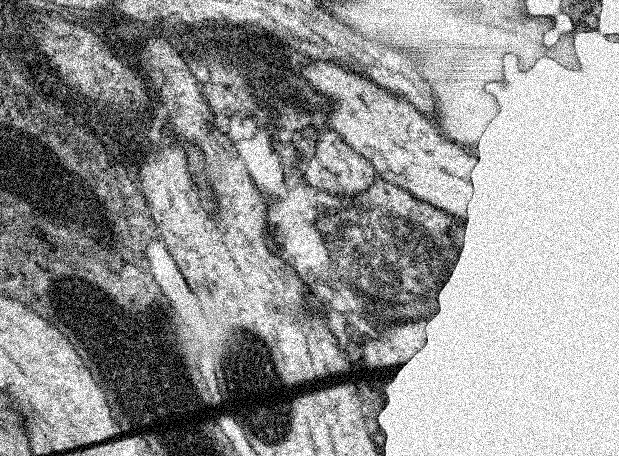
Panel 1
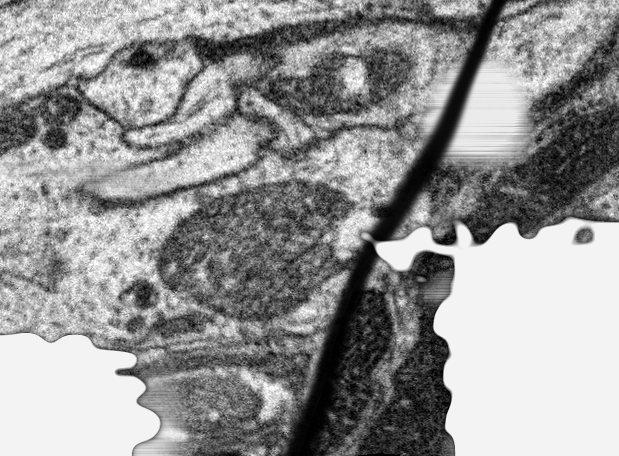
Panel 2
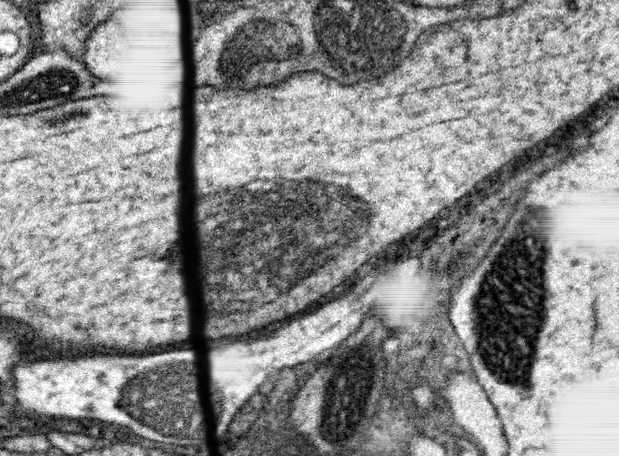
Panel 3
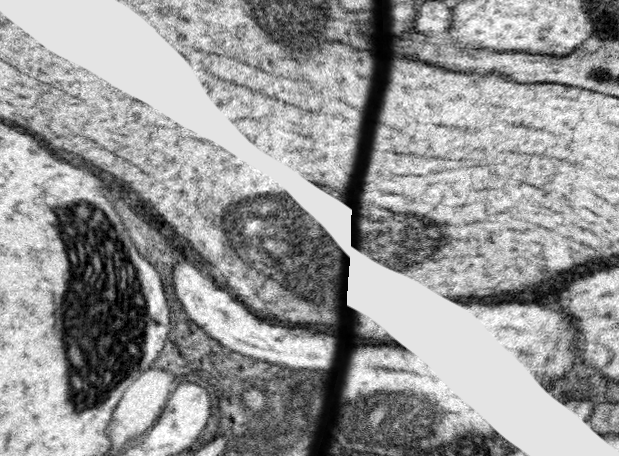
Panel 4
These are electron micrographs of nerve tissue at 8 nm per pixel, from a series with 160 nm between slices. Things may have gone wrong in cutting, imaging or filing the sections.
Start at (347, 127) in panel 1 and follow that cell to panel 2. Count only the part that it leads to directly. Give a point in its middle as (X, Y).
(230, 145)

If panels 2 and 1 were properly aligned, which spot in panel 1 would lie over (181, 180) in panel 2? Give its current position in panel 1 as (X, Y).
(458, 195)

